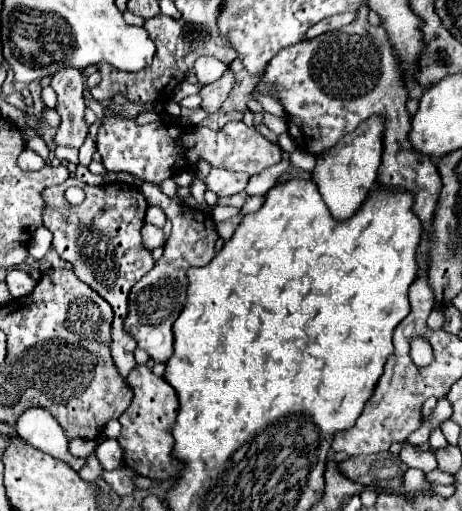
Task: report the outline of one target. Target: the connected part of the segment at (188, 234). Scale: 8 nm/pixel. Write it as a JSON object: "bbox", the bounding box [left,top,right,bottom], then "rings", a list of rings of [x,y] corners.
{"bbox":[124,182,218,364],"rings":[[[142,182],[140,192],[148,204],[156,204],[166,212],[168,220],[172,222],[172,232],[166,240],[164,256],[160,260],[156,260],[154,268],[142,280],[138,280],[130,290],[128,316],[124,320],[124,330],[136,340],[138,348],[148,352],[148,356],[154,362],[164,364],[174,352],[172,326],[174,326],[176,318],[180,316],[182,306],[186,304],[186,296],[188,296],[186,270],[190,266],[208,264],[214,258],[214,254],[216,254],[214,244],[218,240],[218,232],[216,232],[216,222],[210,212],[192,208],[188,204],[182,204],[178,198],[166,196],[158,184]]]}

